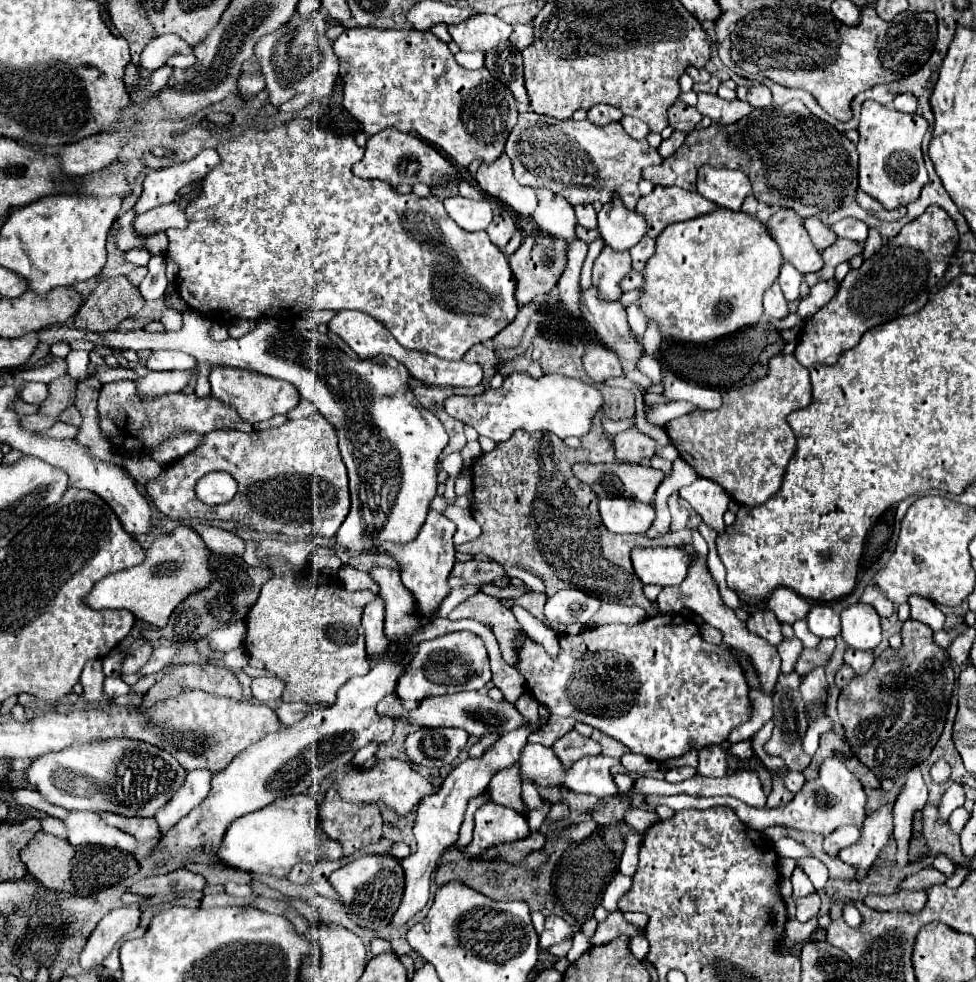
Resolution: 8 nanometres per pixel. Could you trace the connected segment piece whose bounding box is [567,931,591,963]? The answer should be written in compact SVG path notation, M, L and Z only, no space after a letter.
M577 931L575 937L573 937L573 947L571 947L569 953L567 953L567 959L569 959L571 963L575 963L575 961L577 961L577 959L579 959L579 957L589 949L589 947L591 947L589 939Z

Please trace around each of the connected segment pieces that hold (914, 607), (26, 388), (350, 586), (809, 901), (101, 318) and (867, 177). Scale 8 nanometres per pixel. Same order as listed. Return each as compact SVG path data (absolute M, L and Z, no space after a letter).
M911 595L909 597L909 607L911 607L911 619L915 619L919 623L925 623L933 631L941 631L943 629L945 615L933 601L927 601L923 597Z
M25 383L21 391L21 399L25 403L41 405L41 397L47 397L47 385L45 383Z
M345 567L345 569L339 571L339 581L341 581L341 585L347 591L363 591L363 589L369 589L375 595L379 593L379 587L371 579L371 575L361 573L361 571L355 571L355 569L349 569L349 567Z
M817 893L809 895L809 897L803 897L801 901L797 901L797 917L795 919L801 921L801 923L809 921L811 917L815 917L819 913L819 905L821 905L821 901L819 901Z
M123 275L105 279L87 297L75 315L75 327L83 331L111 331L123 319L141 311L145 299L139 289Z
M865 101L861 109L861 121L859 121L859 189L877 199L885 209L897 209L907 203L913 203L919 199L921 189L929 181L927 169L923 163L923 153L921 153L921 141L923 135L927 133L927 121L923 119L921 113L901 113L895 109L887 109L875 101Z

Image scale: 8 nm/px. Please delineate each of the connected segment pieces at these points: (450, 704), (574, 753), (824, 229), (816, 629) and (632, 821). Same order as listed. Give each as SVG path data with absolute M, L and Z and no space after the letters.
M465 691L455 695L441 695L441 697L427 697L417 709L405 711L397 695L387 695L379 703L379 715L393 715L397 719L407 719L409 723L417 727L461 727L469 735L489 735L489 733L501 733L501 731L513 731L523 725L527 725L525 717L513 707L509 701L493 701L483 693L477 691Z
M569 731L553 745L555 755L563 763L563 767L571 767L573 761L579 761L585 755L601 755L601 745L591 737L583 737L577 731Z
M809 217L809 219L803 219L803 227L807 229L807 233L809 233L809 237L811 237L811 241L813 241L813 245L819 249L819 251L823 251L823 249L827 249L829 245L833 245L835 243L835 233L827 227L827 225L823 225L817 217Z
M813 605L807 613L807 625L817 637L835 637L841 631L839 613L829 605Z
M637 807L627 809L625 815L623 815L623 819L625 819L625 823L627 823L629 827L633 827L637 833L645 833L647 827L651 827L653 823L659 821L657 813L645 811L645 809L637 809Z

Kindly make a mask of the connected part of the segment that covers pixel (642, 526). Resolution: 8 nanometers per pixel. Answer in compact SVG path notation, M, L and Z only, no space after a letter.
M607 497L607 499L599 499L599 515L603 519L603 525L611 533L643 535L655 519L655 509L653 505L645 505L635 499Z

